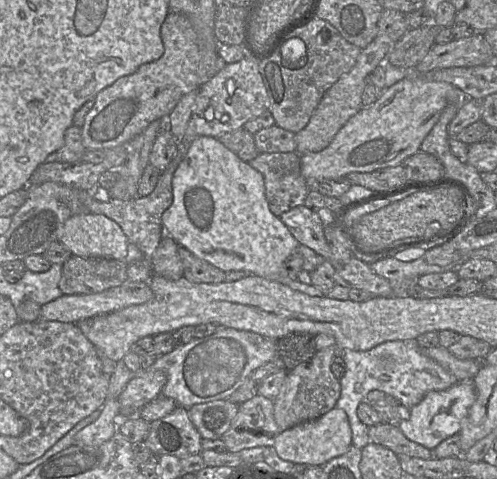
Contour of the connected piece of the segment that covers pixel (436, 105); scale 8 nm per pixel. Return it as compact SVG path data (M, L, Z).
M410 71L404 79L388 87L374 103L362 107L325 149L300 155L301 174L309 189L315 182L346 177L351 172L372 172L400 165L420 150L422 141L446 105L450 102L462 104L466 97L450 83L428 81L419 74L424 73Z

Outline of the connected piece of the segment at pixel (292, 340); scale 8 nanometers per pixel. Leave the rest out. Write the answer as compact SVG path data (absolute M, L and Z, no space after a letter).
M291 333L276 340L279 359L285 371L292 371L298 365L309 362L314 354L315 336L309 333Z

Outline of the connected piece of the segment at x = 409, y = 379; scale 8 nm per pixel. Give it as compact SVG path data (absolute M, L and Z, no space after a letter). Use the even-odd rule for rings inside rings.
M416 339L387 341L367 351L340 351L345 362L345 373L339 380L340 397L336 407L346 412L352 431L352 446L364 448L369 441L368 426L357 416L357 408L372 390L382 391L397 398L411 409L431 391L446 390L457 383L454 375L424 354Z

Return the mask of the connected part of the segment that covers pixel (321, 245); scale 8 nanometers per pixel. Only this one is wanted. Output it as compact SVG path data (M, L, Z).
M304 205L297 206L280 215L294 238L325 260L330 259L331 249L324 235L324 214L313 211Z

